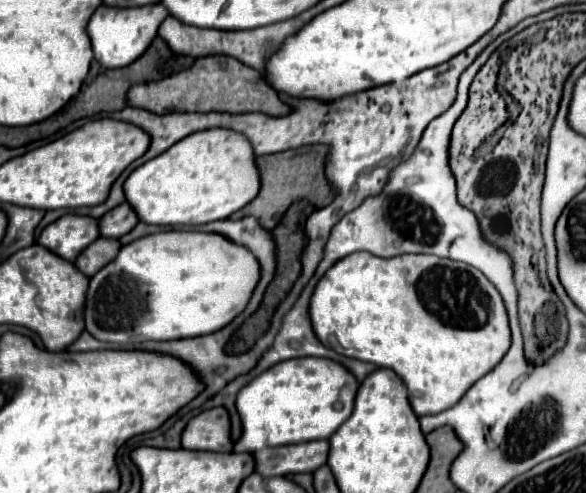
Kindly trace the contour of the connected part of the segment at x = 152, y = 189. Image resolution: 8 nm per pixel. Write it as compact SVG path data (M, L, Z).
M212 128L182 138L160 156L138 166L124 182L126 202L144 224L200 226L224 220L246 206L260 190L258 168L250 142L224 128Z

